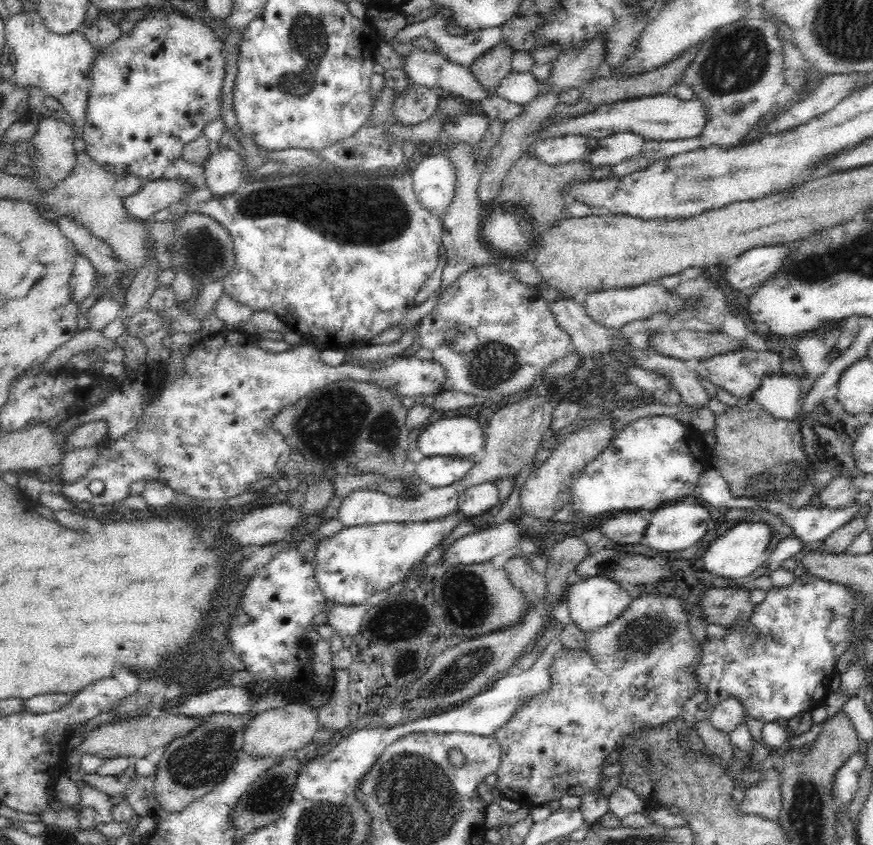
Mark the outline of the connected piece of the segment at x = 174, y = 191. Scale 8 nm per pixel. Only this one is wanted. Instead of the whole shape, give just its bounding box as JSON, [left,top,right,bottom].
[123,176,195,220]

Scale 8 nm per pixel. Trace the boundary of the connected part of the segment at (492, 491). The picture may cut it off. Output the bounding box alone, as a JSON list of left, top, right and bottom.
[458,483,498,516]

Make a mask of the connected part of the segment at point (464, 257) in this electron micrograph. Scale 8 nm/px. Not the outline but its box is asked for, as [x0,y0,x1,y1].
[441,143,543,291]

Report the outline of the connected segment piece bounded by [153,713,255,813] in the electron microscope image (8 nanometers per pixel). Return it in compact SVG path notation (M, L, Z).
M228 713L204 716L196 729L184 737L176 738L158 753L158 774L153 784L153 795L165 812L182 812L222 783L243 751L245 730L254 717Z

